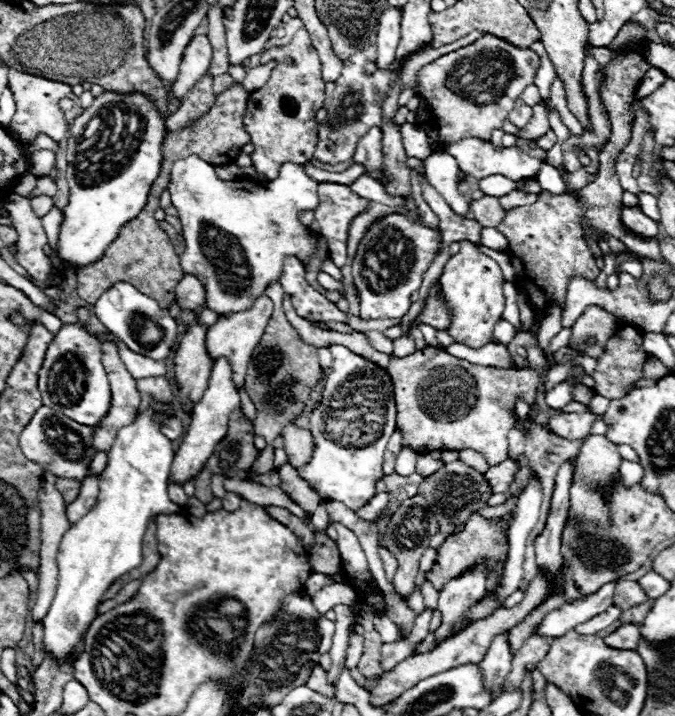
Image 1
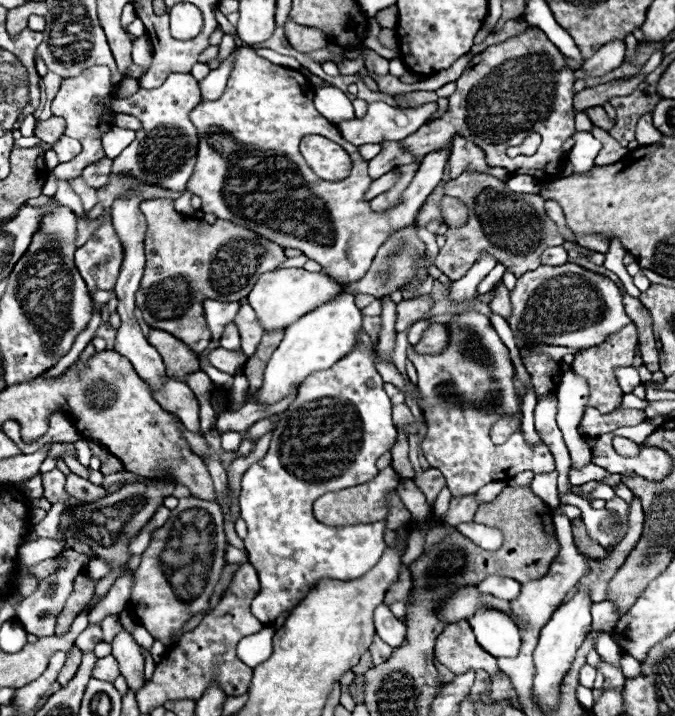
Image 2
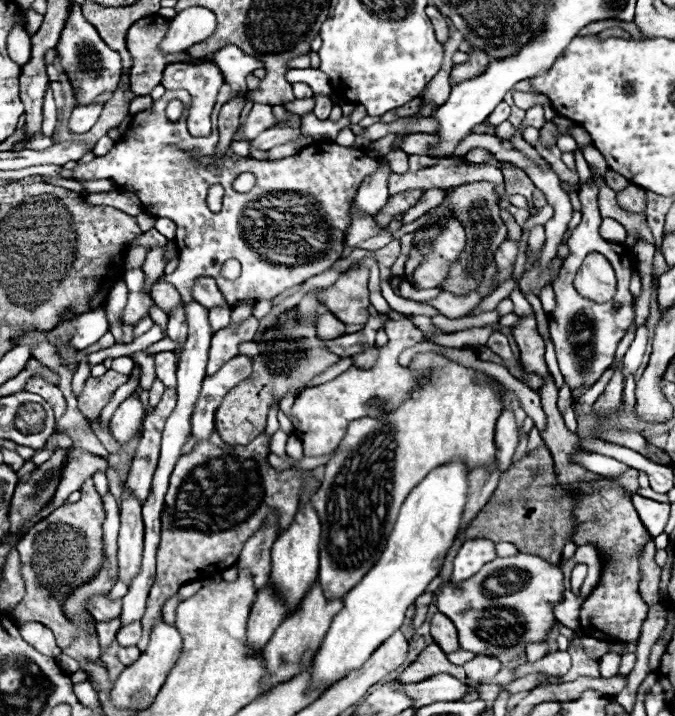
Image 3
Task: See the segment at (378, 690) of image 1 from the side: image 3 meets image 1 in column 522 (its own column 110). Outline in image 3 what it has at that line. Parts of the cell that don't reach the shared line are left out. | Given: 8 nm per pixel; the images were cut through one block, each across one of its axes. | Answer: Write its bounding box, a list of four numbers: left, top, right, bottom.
[86,594,122,622]

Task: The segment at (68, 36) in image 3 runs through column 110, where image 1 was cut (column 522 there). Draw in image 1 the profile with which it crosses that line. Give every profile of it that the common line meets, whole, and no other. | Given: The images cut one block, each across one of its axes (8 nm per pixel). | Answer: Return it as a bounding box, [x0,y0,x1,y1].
[416,34,540,150]

